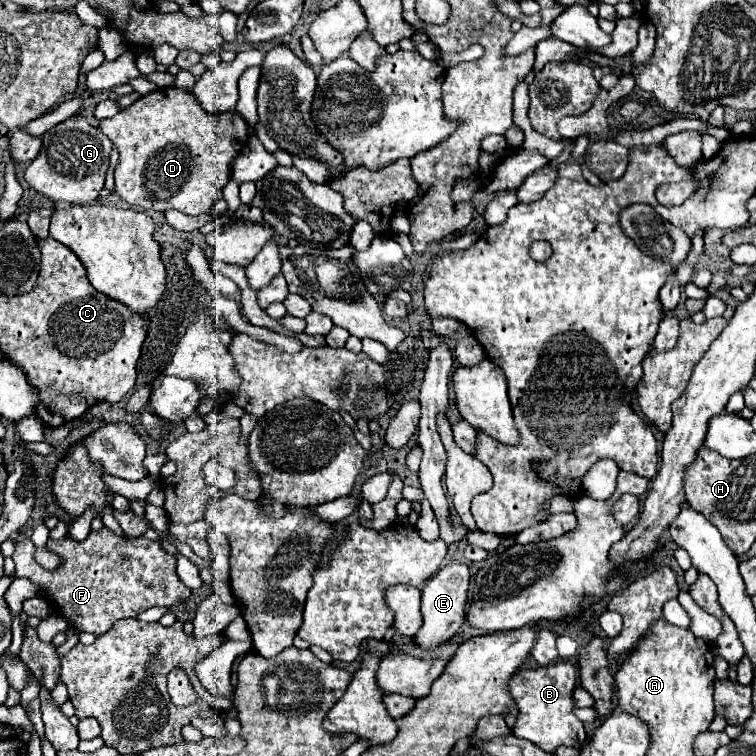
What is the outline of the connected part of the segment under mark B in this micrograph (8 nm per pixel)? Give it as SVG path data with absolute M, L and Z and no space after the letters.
M556 662L544 668L522 668L516 672L508 684L508 690L518 706L518 720L512 728L512 734L524 740L530 740L546 752L554 752L560 744L582 748L586 746L584 724L574 716L572 692L576 686L578 668L570 662Z

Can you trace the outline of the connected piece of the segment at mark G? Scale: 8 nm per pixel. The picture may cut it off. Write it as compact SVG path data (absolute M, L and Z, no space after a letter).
M72 116L44 134L42 150L38 158L28 164L24 178L34 190L42 192L52 202L92 204L104 188L106 172L110 168L110 152L112 142L96 126L82 116Z

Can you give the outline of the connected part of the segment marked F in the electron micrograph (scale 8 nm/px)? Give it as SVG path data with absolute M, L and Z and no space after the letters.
M100 528L90 530L84 542L72 538L48 540L46 548L60 556L60 566L54 570L46 570L36 562L36 546L30 538L18 542L12 554L16 576L38 584L52 612L60 614L76 632L90 632L98 638L118 620L136 618L152 606L172 606L190 596L190 590L176 574L176 558L168 554L160 542L144 536L118 538L108 528Z

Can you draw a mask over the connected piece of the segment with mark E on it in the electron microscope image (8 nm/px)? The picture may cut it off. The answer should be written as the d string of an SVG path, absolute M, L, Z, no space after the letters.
M450 562L446 568L440 568L422 588L422 616L424 624L416 632L414 640L422 648L434 648L438 642L446 642L452 638L458 628L462 626L466 612L466 596L468 596L468 584L470 584L470 570L462 562Z

